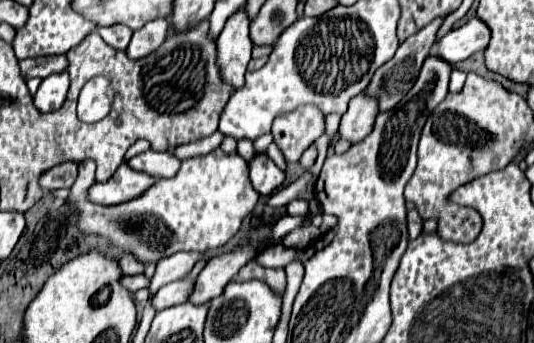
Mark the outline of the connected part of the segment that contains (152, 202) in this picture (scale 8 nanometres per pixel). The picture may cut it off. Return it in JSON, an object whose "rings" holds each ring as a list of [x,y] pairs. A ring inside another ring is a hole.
{"rings":[[[215,149],[215,151],[211,151],[211,153],[203,155],[203,157],[189,157],[189,159],[185,159],[185,161],[181,163],[179,173],[177,173],[173,179],[157,179],[157,183],[153,183],[145,193],[141,193],[141,197],[135,197],[133,201],[125,201],[125,203],[121,203],[121,205],[97,205],[97,203],[91,203],[91,201],[83,195],[81,189],[83,189],[81,185],[75,185],[75,187],[71,189],[71,193],[69,193],[69,199],[67,199],[69,209],[73,211],[73,215],[77,215],[77,229],[81,229],[83,233],[95,233],[95,235],[101,235],[101,237],[109,239],[111,245],[123,249],[125,253],[133,253],[133,257],[137,257],[137,259],[139,259],[141,263],[145,263],[145,265],[147,265],[147,263],[157,263],[157,261],[161,261],[161,259],[165,259],[165,257],[169,257],[169,255],[173,255],[173,253],[177,253],[177,251],[199,251],[199,253],[203,253],[203,251],[207,251],[207,249],[217,249],[217,247],[225,245],[225,243],[239,231],[241,221],[253,211],[255,203],[259,201],[259,193],[253,189],[253,185],[251,185],[251,181],[249,181],[249,165],[247,165],[247,161],[245,161],[239,153],[225,155],[221,149]]]}

